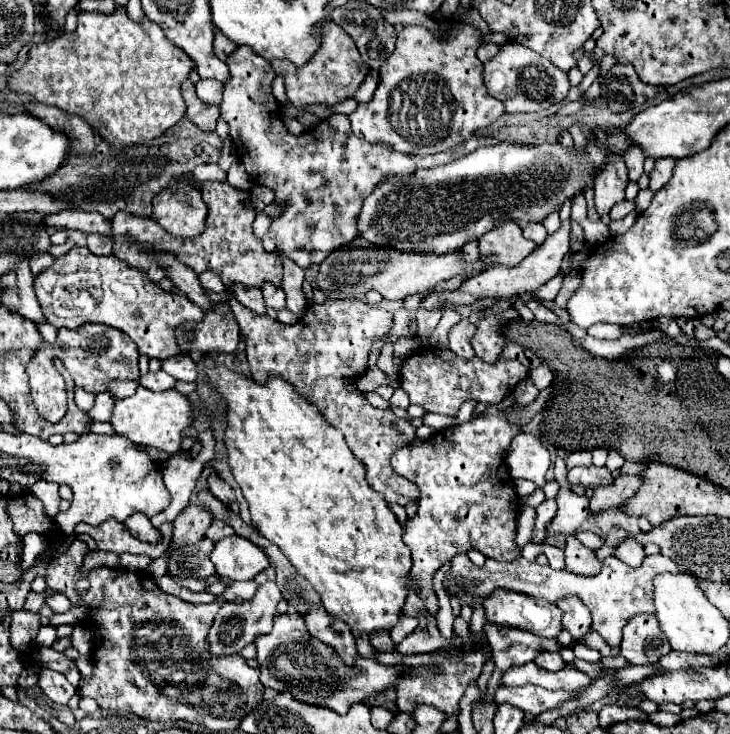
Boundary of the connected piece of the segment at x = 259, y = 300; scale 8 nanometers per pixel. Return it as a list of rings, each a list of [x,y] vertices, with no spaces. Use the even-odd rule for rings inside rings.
[[[231,286],[229,292],[233,294],[233,298],[237,298],[243,306],[251,308],[257,314],[265,314],[265,302],[263,302],[263,294],[259,288],[249,288],[249,286]]]

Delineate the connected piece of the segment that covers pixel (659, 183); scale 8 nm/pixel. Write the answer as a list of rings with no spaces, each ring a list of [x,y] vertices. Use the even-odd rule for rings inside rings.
[[[663,158],[663,160],[655,162],[653,172],[649,174],[649,176],[651,176],[651,182],[649,182],[649,190],[651,190],[651,192],[661,190],[661,188],[671,180],[673,166],[675,166],[675,160],[671,160],[671,158]]]

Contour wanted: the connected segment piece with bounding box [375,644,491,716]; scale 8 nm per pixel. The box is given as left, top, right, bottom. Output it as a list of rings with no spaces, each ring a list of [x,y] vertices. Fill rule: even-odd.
[[[489,644],[487,646],[477,646],[471,652],[463,652],[461,662],[453,662],[453,658],[445,658],[437,652],[429,652],[429,654],[399,654],[397,650],[391,652],[379,652],[375,650],[375,660],[385,664],[385,666],[407,666],[405,674],[401,674],[401,678],[397,680],[397,706],[401,712],[411,714],[413,708],[417,704],[431,704],[437,706],[439,710],[443,710],[447,716],[451,714],[459,714],[459,700],[469,684],[469,676],[479,676],[483,664],[491,658],[491,650]]]

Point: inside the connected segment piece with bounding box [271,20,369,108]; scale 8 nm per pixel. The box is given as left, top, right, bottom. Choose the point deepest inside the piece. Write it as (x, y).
(337, 69)

